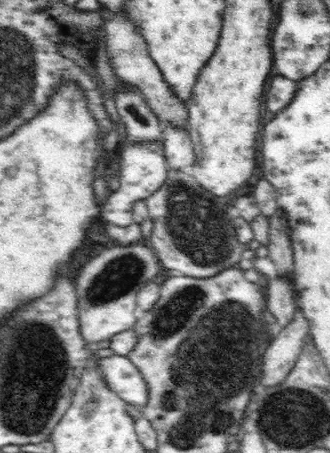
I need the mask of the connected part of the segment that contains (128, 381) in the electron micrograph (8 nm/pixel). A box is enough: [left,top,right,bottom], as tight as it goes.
[102,354,148,407]

